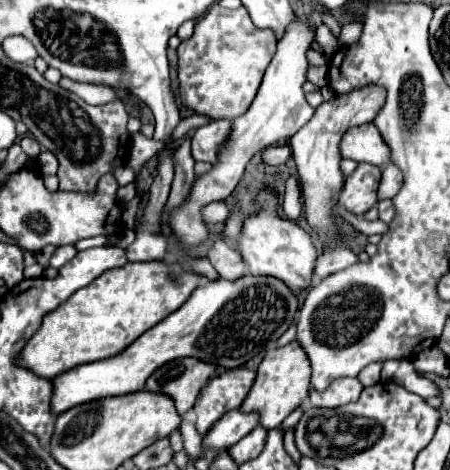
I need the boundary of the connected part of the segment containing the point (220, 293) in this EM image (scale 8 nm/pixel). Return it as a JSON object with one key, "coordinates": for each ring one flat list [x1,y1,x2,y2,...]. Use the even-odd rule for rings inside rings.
{"coordinates":[[243,275,235,281,223,277,207,281,191,293,185,305,157,323,157,327,145,331,145,335,131,343,121,355,115,355,109,361,85,363,85,367,75,367,69,375,53,379,53,409,63,413,93,399,139,391,155,369,179,357,195,357,225,369,243,367,287,331,297,311,297,293,289,291,281,279]]}

